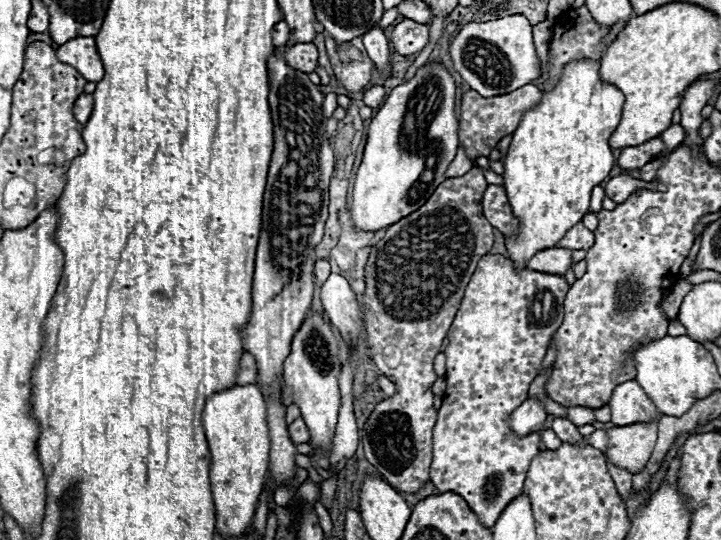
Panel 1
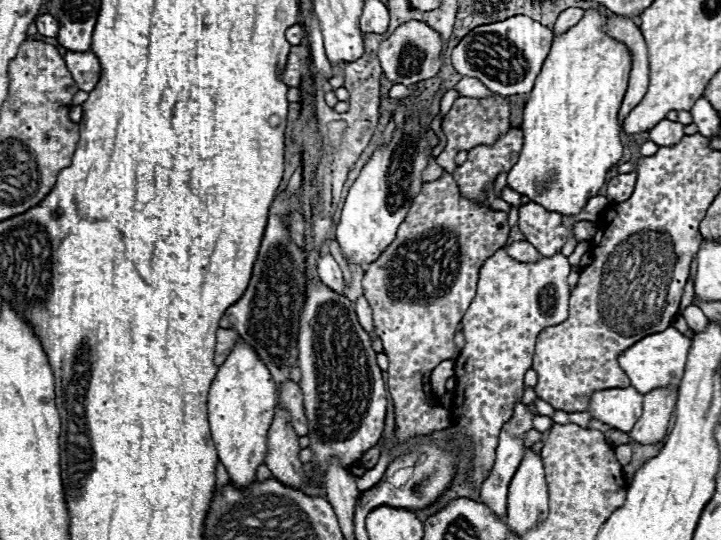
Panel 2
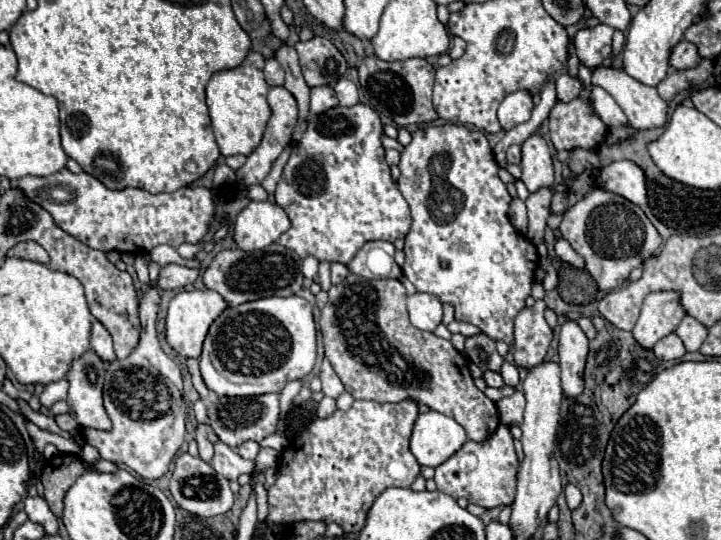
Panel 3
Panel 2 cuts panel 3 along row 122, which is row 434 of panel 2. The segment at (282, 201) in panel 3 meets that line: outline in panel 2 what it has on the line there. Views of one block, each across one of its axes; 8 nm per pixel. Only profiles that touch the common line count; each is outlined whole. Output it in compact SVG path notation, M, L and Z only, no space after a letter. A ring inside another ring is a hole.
M308 266L308 292L300 312L298 328L298 368L302 372L300 390L308 418L308 438L314 466L310 486L324 488L324 476L332 458L344 468L360 462L362 454L376 446L386 420L386 386L382 370L376 364L376 352L370 346L368 332L360 326L354 304L326 288Z

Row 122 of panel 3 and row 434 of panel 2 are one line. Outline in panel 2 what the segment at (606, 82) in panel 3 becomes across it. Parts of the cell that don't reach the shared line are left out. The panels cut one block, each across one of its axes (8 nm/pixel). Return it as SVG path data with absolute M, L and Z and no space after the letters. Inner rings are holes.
M656 388L644 394L644 414L630 430L630 438L640 444L654 444L666 436L676 404L676 388Z

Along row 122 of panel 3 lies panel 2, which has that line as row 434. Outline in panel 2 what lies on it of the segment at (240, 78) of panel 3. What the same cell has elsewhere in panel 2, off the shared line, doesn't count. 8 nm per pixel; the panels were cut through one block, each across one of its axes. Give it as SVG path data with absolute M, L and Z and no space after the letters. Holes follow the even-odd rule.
M246 340L232 348L226 362L218 368L208 394L208 420L212 428L212 440L218 450L220 462L226 466L234 486L242 488L256 478L256 468L264 462L266 436L276 410L276 384L262 358L254 352Z

